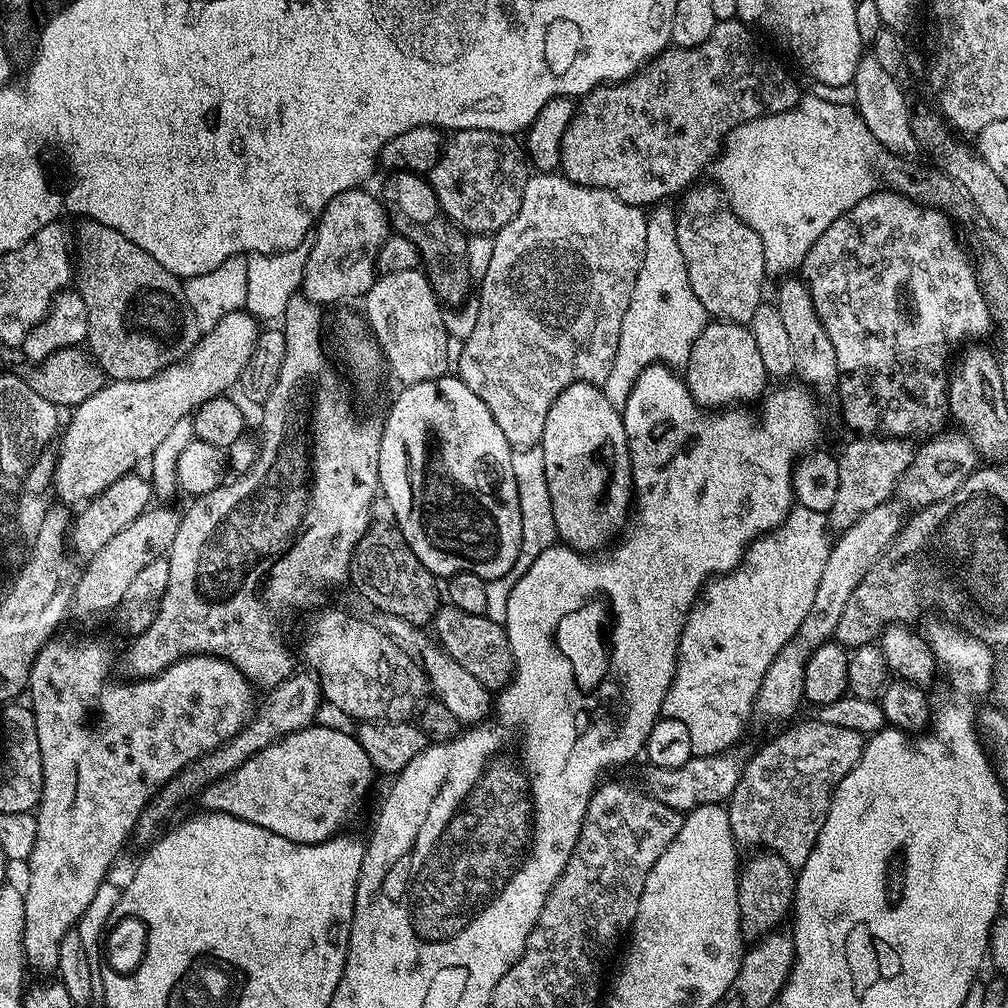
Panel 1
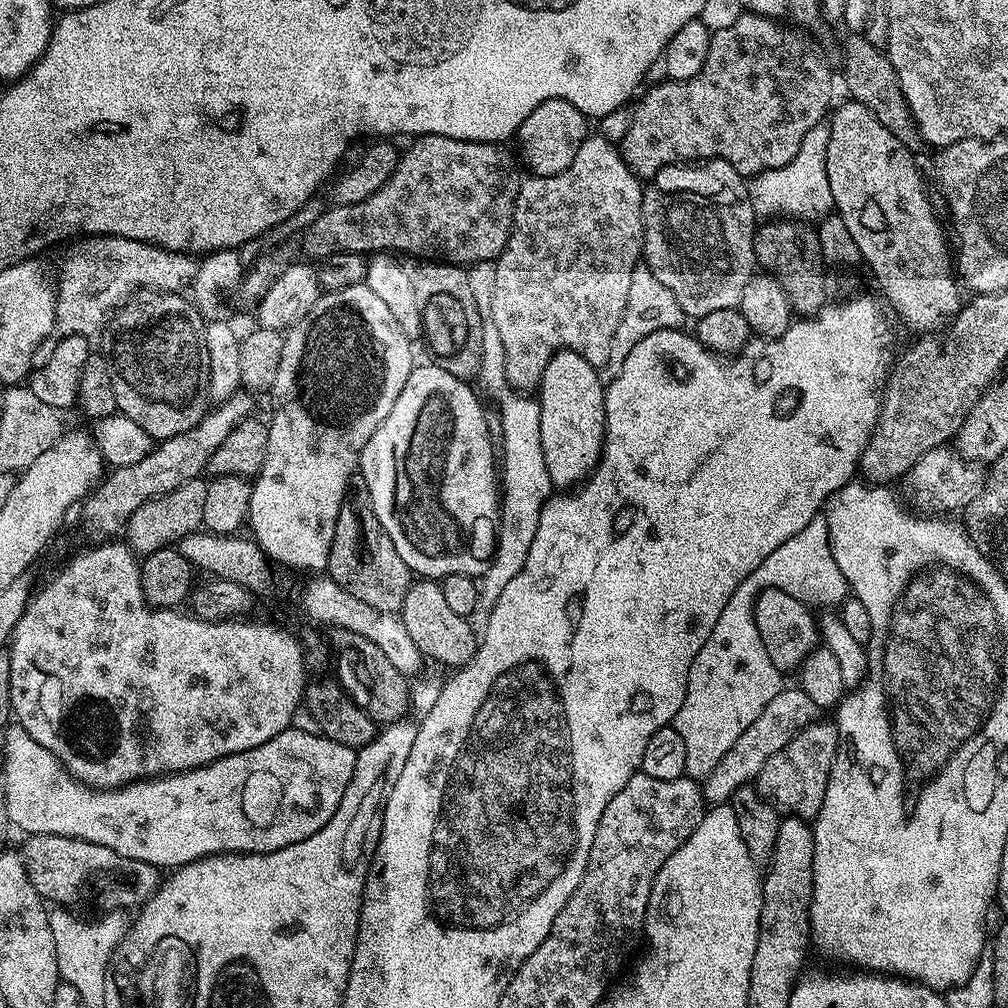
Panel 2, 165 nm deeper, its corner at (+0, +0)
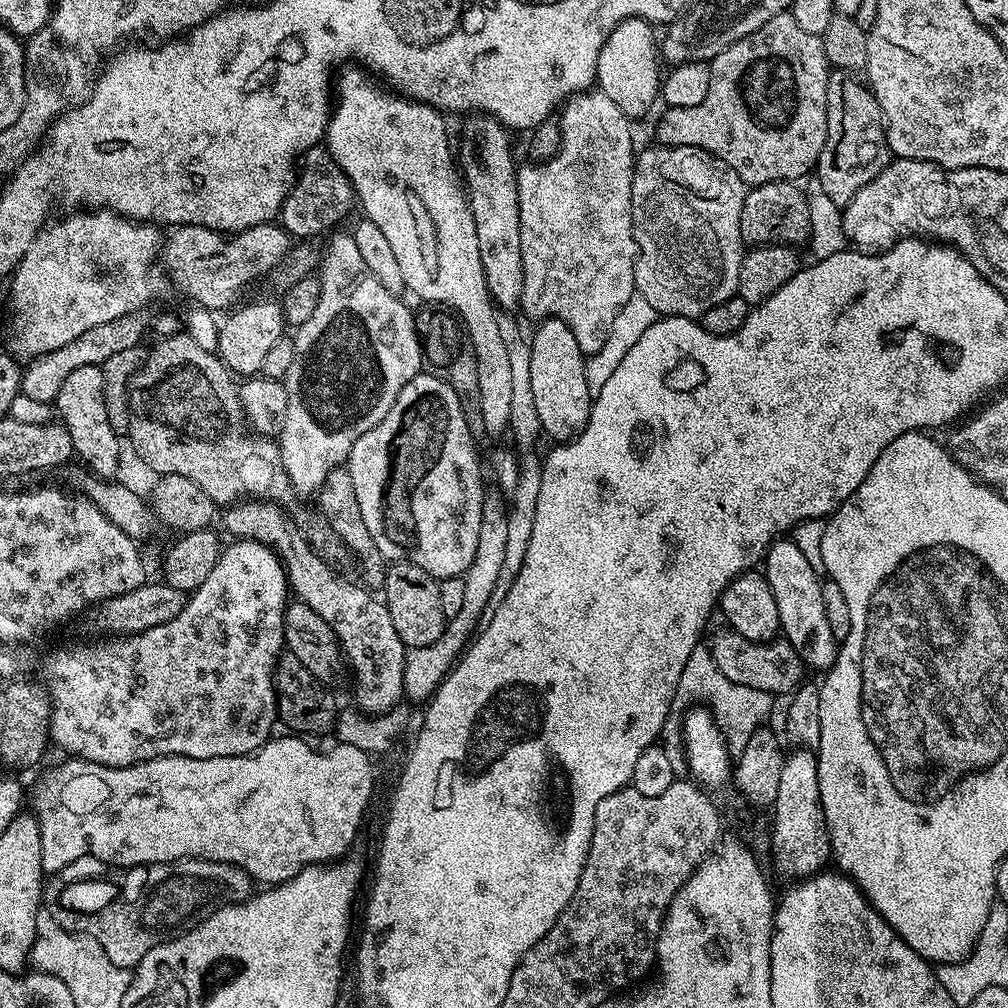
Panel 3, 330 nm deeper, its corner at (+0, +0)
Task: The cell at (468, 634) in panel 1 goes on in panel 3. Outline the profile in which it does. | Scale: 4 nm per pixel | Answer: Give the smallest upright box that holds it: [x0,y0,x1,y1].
[382,562,446,649]

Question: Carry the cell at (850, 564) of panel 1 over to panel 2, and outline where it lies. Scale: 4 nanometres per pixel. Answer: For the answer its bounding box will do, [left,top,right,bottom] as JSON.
[902,447,986,514]

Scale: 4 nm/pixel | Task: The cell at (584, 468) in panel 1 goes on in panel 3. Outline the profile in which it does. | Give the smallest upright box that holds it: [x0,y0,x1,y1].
[530,320,594,442]

